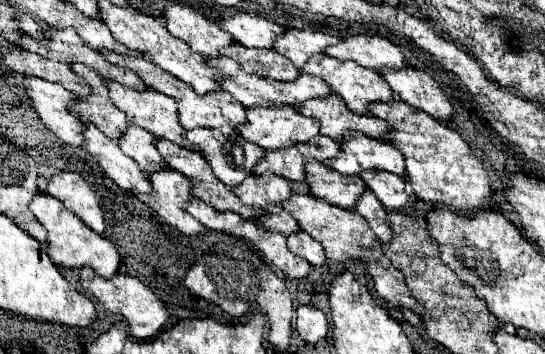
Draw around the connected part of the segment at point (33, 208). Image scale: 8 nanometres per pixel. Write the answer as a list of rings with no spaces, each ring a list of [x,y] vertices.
[[[38,190],[38,194],[30,200],[28,208],[48,232],[48,240],[46,240],[48,256],[52,258],[52,262],[56,266],[62,266],[62,268],[84,268],[84,266],[90,266],[90,268],[94,268],[94,272],[98,276],[104,276],[104,278],[110,278],[110,276],[118,274],[120,254],[114,248],[114,244],[108,238],[102,238],[96,232],[90,232],[90,228],[86,228],[70,210],[66,210],[60,200],[52,198],[44,190]]]

